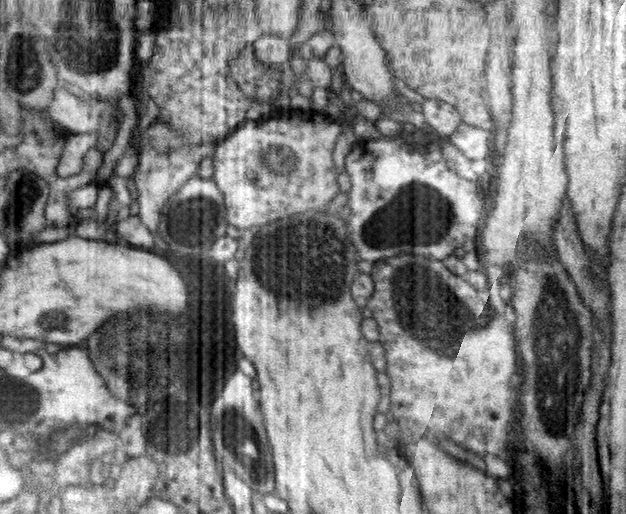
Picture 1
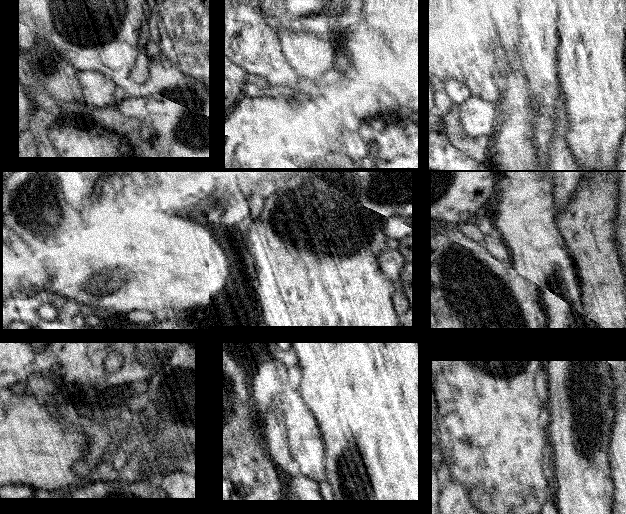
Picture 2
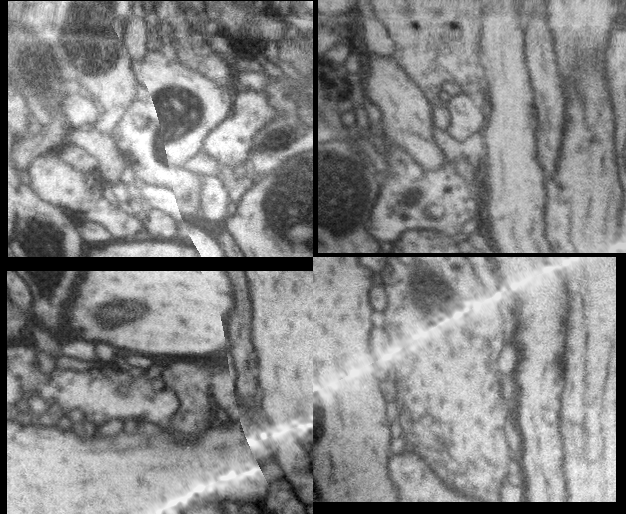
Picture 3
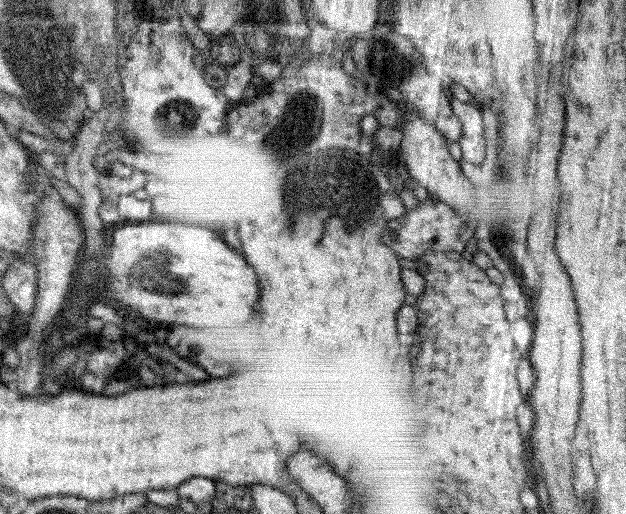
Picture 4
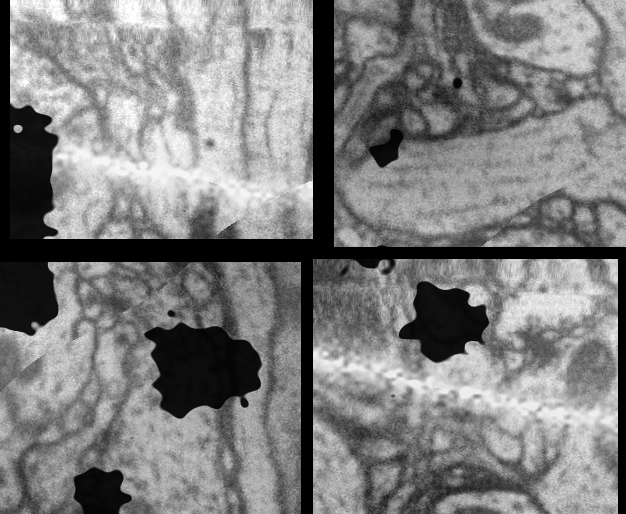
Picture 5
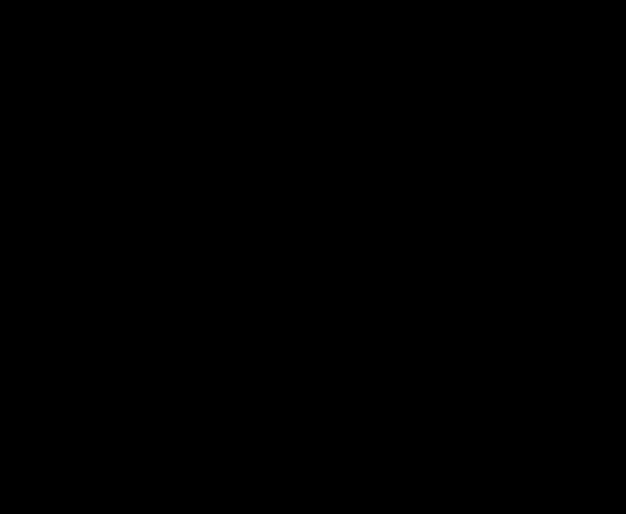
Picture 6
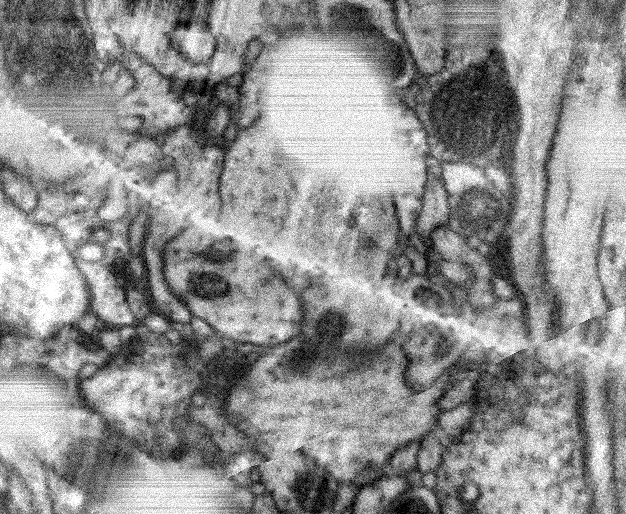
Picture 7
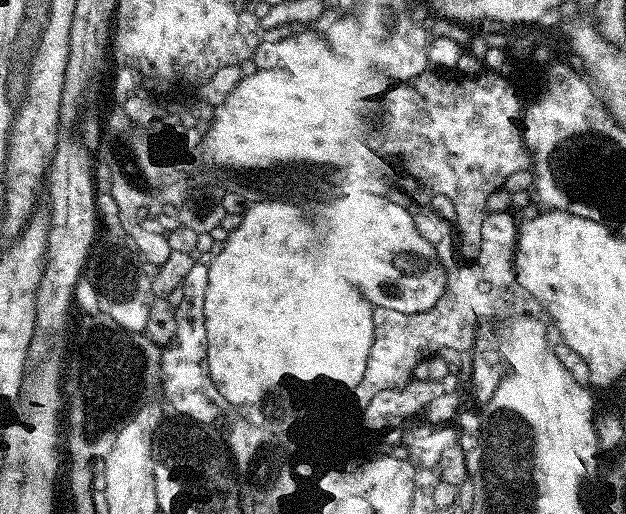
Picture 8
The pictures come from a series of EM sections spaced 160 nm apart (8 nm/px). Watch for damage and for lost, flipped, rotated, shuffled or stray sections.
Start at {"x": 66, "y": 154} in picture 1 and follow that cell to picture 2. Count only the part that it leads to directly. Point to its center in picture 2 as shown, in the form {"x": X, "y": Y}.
{"x": 194, "y": 130}

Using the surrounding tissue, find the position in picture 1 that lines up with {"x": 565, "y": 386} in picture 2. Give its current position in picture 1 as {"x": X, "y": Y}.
{"x": 536, "y": 351}

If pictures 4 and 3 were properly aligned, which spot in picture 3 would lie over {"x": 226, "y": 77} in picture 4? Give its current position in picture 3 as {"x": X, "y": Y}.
{"x": 222, "y": 68}

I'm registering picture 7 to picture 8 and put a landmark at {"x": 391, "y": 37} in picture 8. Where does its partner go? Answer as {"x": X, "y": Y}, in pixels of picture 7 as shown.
{"x": 292, "y": 466}

